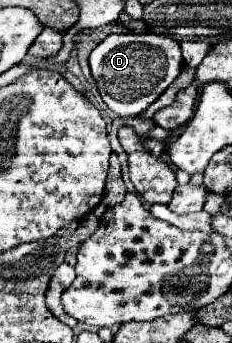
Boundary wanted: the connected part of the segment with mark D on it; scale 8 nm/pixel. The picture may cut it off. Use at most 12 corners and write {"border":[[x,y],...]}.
{"border":[[108,35],[90,53],[104,103],[136,117],[178,77],[178,41]]}

